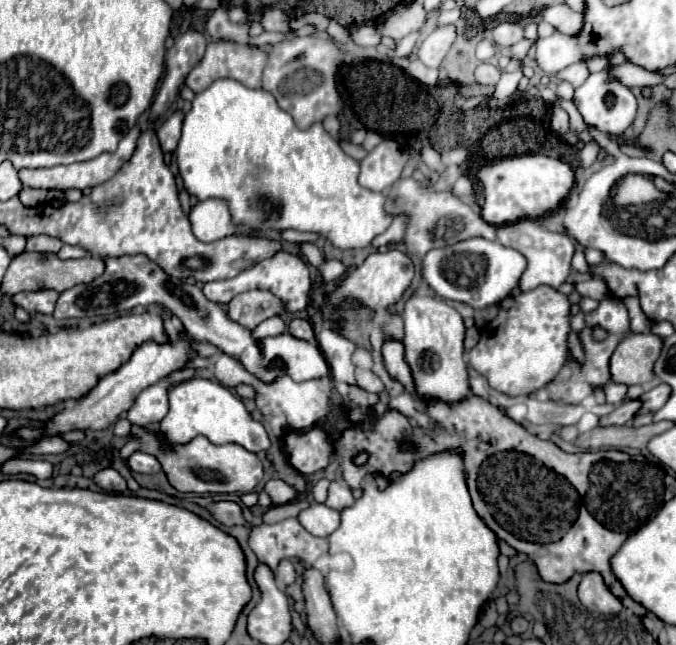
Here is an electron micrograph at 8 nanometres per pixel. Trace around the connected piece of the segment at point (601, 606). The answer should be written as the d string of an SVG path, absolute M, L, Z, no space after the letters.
M595 571L583 573L577 593L579 593L581 603L585 607L589 607L589 611L597 611L597 613L607 615L607 613L619 613L623 609L621 601L607 589L605 581Z

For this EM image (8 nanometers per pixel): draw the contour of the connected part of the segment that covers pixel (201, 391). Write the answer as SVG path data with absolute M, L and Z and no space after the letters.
M207 379L183 381L169 389L169 413L161 421L161 431L171 443L189 443L189 439L205 435L215 445L237 443L253 453L265 451L271 445L265 427L249 415L241 399L221 383Z

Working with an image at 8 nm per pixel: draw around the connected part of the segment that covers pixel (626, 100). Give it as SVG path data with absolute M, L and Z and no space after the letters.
M605 71L591 73L589 79L581 87L575 89L573 103L577 105L577 109L579 109L585 125L597 127L599 131L603 131L607 135L625 135L627 129L633 125L635 115L637 115L635 95L627 87L623 87L621 83L617 83L617 81L607 83L605 81Z

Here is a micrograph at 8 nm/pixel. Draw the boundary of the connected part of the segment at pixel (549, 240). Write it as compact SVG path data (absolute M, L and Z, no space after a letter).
M521 219L517 223L499 225L497 227L497 241L505 247L517 249L527 259L527 269L519 279L521 291L531 291L539 285L551 285L557 289L561 283L567 281L569 271L571 271L571 257L575 251L575 245L567 235L547 231L535 219Z

